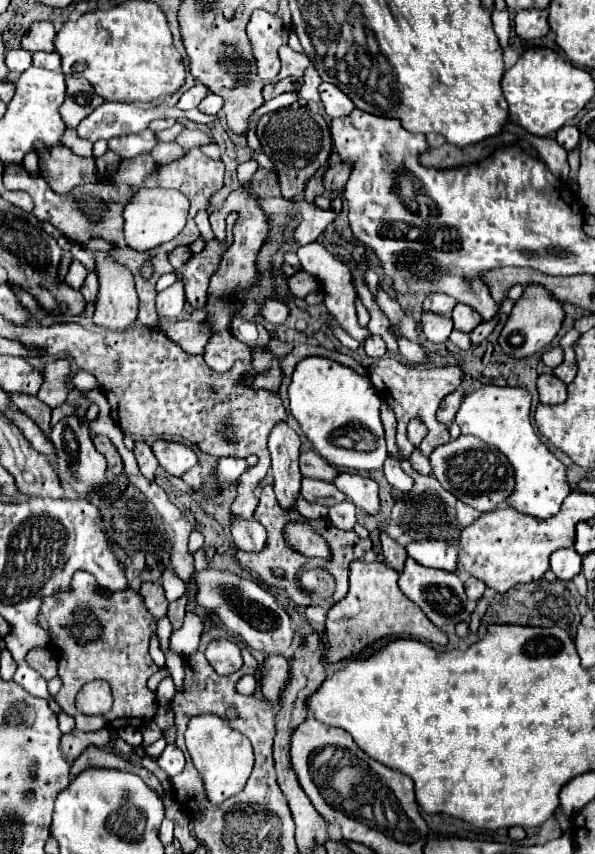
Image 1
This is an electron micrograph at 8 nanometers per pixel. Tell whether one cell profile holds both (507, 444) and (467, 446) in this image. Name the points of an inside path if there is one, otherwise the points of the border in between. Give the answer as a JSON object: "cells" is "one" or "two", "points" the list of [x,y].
{"cells":"two","points":[[462,434],[478,437],[487,445],[496,447],[511,462],[515,472],[516,483],[515,490],[509,497],[508,505]]}

